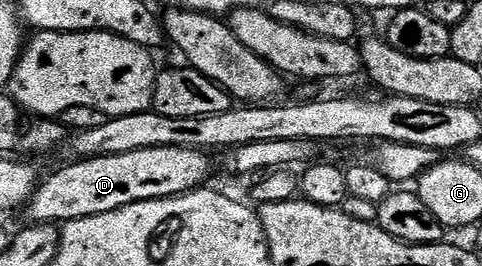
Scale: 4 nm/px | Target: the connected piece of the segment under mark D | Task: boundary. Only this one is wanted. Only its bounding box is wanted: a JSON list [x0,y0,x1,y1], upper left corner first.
[29,149,211,225]

